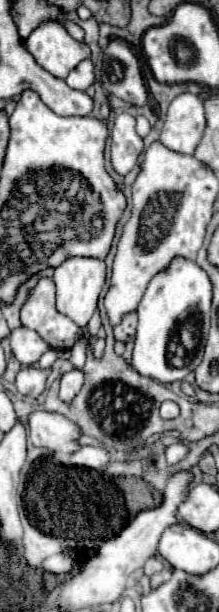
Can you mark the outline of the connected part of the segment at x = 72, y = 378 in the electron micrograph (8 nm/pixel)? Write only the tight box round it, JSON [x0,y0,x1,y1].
[60,369,84,403]

